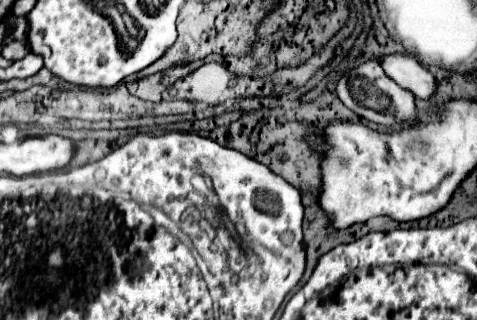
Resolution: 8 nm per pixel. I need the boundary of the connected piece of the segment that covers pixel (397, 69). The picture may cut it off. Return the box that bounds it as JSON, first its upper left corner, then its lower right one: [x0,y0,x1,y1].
[378,52,436,100]

